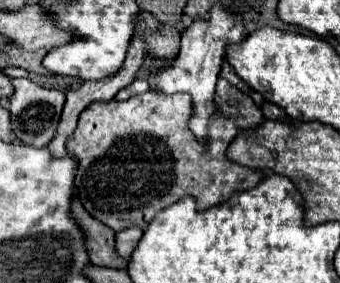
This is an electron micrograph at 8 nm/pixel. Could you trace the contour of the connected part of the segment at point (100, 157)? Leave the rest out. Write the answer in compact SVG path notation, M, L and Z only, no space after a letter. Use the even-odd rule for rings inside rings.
M149 90L123 102L93 102L81 112L67 150L79 164L77 196L93 218L115 232L131 226L145 230L159 210L183 196L193 196L197 208L207 210L227 202L233 192L245 192L263 180L263 172L239 166L225 156L229 142L239 132L235 120L215 112L209 120L207 144L199 144L187 126L191 106L189 94L165 96Z

